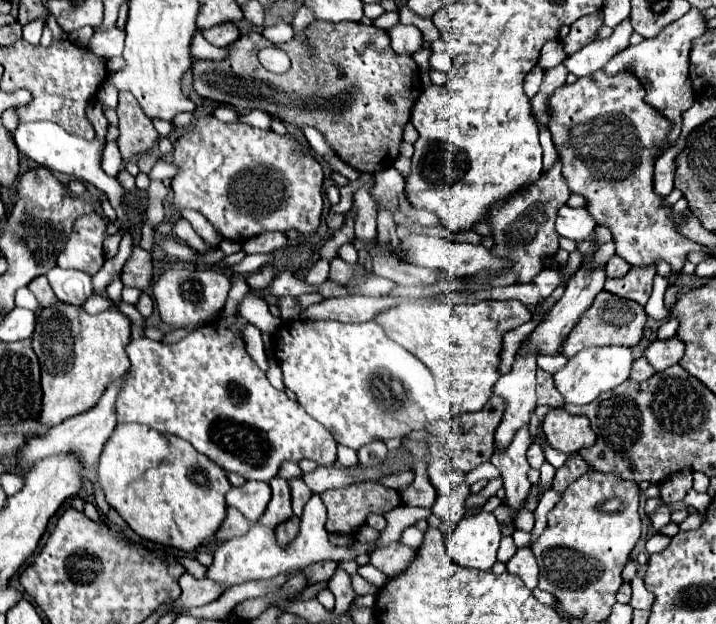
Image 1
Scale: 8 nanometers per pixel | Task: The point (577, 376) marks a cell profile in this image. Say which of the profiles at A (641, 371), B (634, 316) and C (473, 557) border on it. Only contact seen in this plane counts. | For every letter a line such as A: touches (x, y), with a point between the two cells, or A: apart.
A: touches (631, 368)
B: touches (599, 346)
C: apart

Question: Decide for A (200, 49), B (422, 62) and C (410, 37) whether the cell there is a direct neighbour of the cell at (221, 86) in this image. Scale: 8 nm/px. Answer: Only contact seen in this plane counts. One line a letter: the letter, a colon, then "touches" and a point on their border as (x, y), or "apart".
A: touches (212, 59)
B: touches (416, 64)
C: touches (393, 48)

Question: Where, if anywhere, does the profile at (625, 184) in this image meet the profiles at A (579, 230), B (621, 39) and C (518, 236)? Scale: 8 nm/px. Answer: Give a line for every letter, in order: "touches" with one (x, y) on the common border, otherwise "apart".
A: touches (590, 215)
B: touches (591, 74)
C: touches (563, 176)

